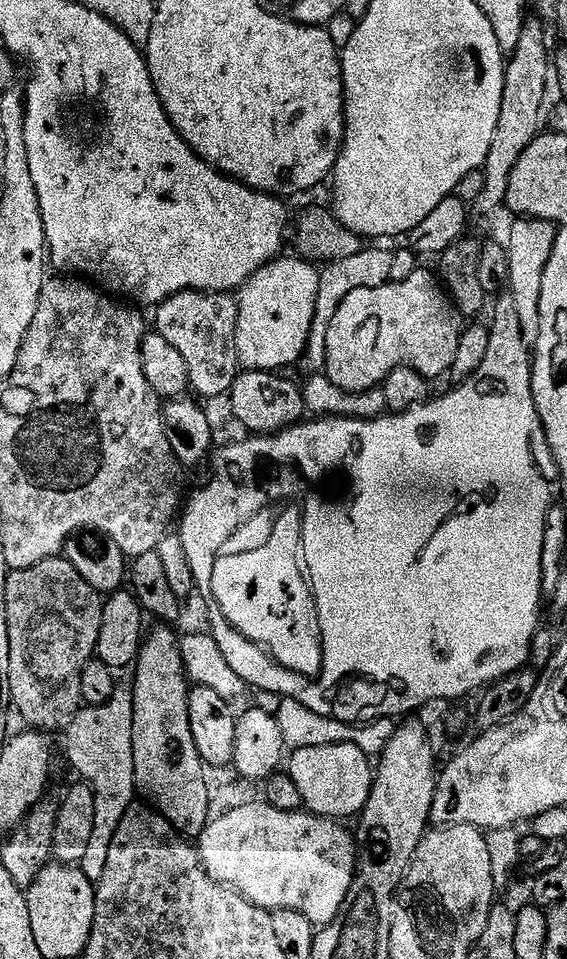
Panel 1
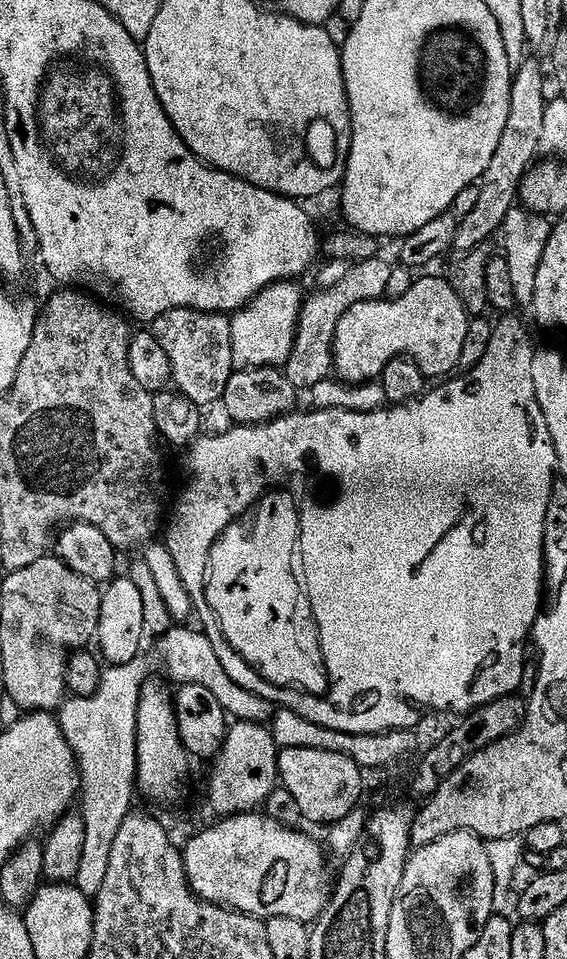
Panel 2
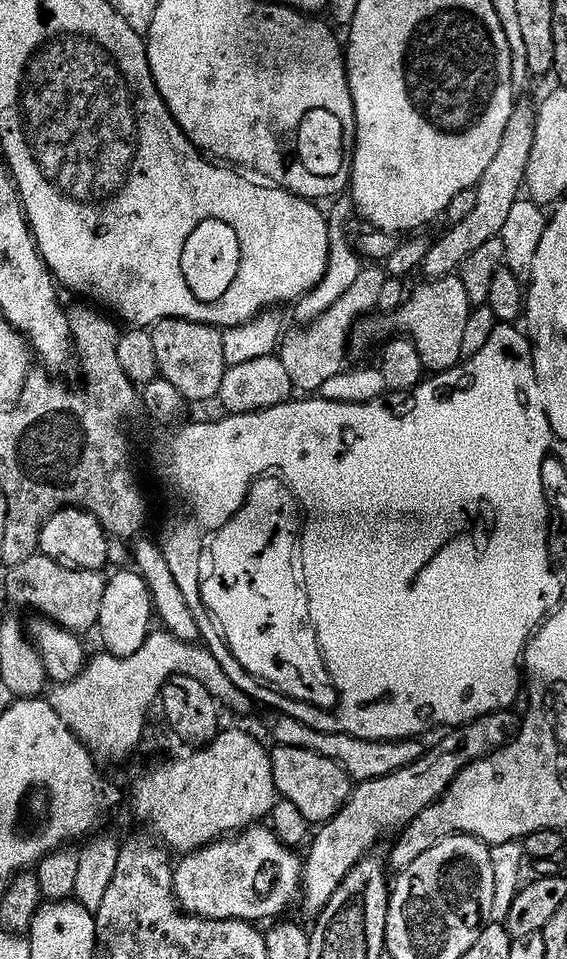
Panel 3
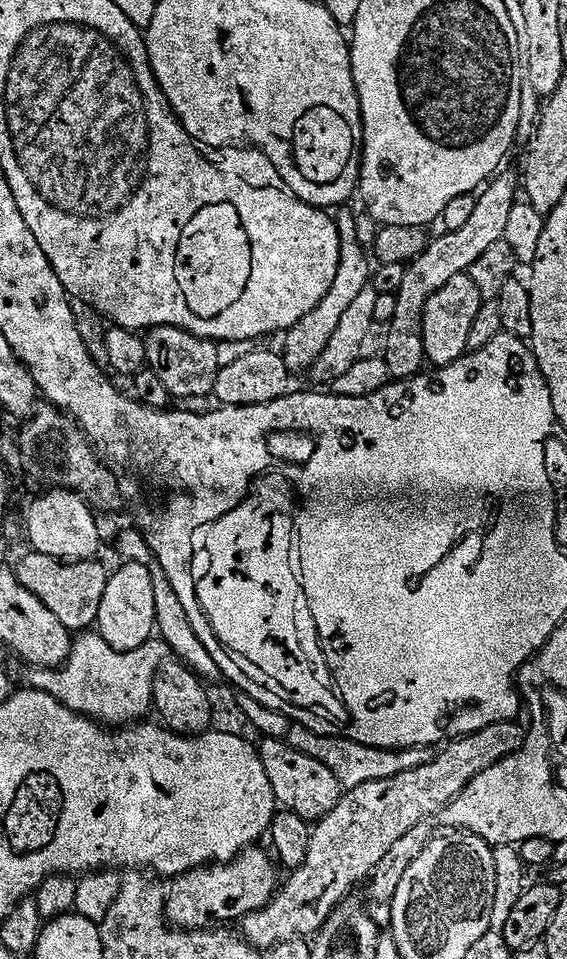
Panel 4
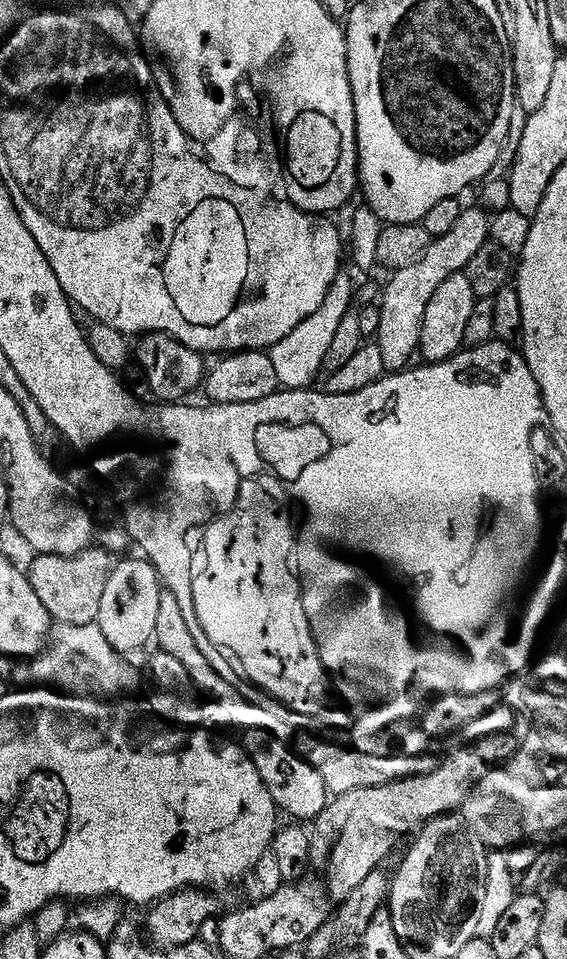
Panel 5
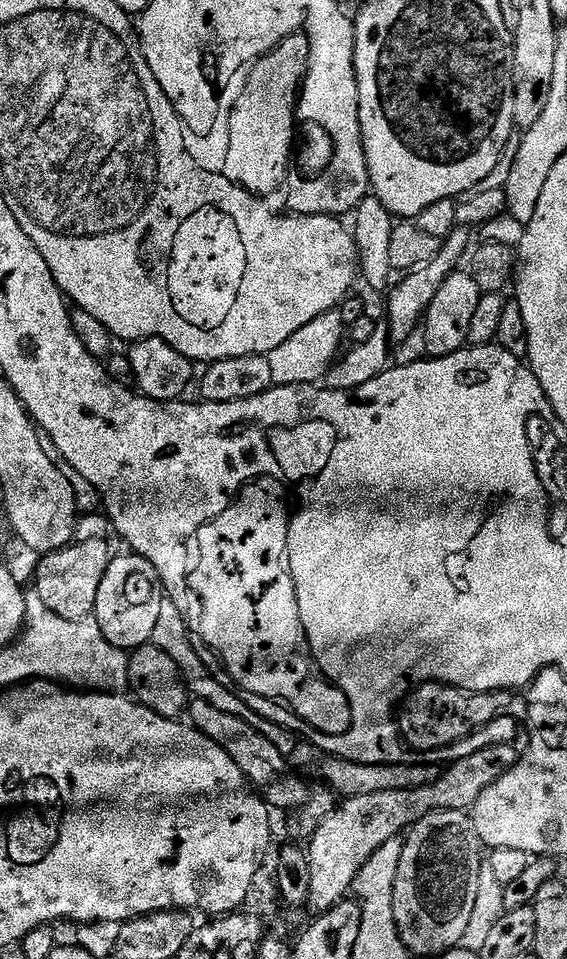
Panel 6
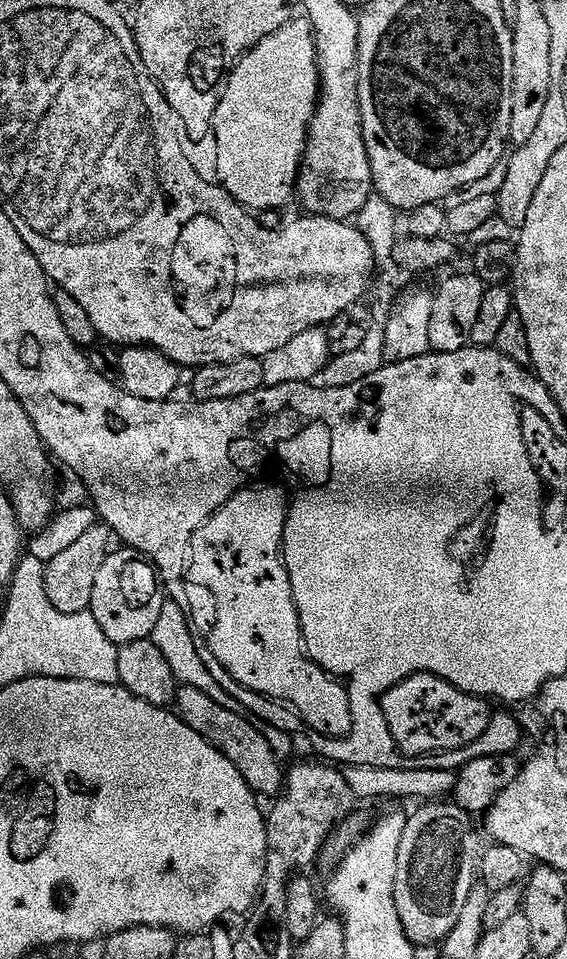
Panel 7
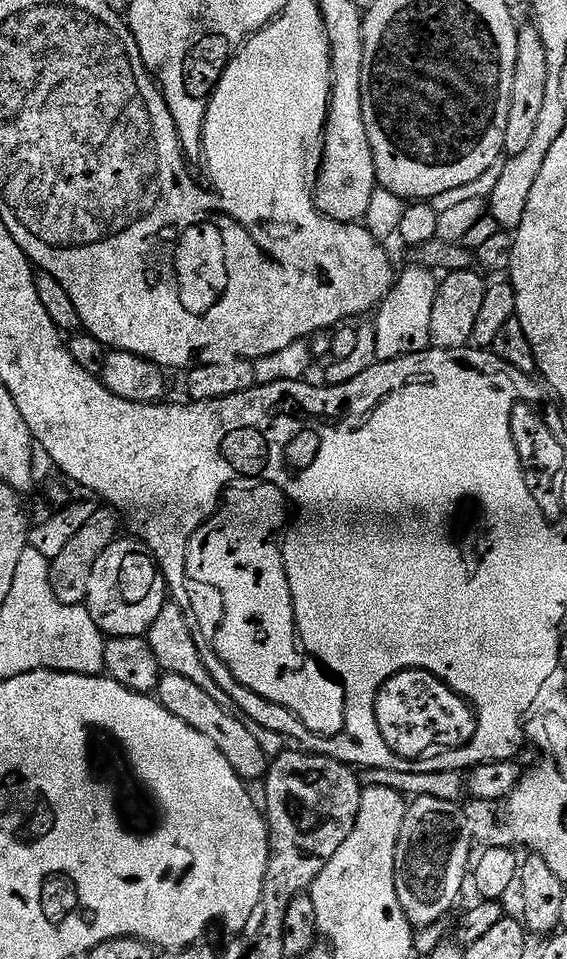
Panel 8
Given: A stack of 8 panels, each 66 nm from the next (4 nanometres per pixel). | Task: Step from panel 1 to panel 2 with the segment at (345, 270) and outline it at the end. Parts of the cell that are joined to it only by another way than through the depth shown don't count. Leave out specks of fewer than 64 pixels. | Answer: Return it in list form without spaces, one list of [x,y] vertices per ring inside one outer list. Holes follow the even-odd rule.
[[[377,256],[366,261],[353,263],[338,284],[317,291],[302,307],[291,355],[284,365],[287,378],[297,391],[310,392],[314,386],[329,379],[334,372],[333,342],[338,323],[350,307],[364,300],[383,299],[392,280],[392,268],[388,261]]]

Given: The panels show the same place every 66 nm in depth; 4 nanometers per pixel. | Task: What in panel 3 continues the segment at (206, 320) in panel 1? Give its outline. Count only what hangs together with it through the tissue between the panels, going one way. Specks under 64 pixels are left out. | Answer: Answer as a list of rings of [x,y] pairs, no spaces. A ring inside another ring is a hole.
[[[162,320],[151,329],[151,333],[156,366],[157,369],[162,370],[163,380],[171,382],[189,402],[195,401],[196,395],[200,395],[204,400],[215,401],[222,390],[222,378],[229,370],[226,353],[223,349],[224,332],[212,327],[211,324],[199,324],[189,320]]]

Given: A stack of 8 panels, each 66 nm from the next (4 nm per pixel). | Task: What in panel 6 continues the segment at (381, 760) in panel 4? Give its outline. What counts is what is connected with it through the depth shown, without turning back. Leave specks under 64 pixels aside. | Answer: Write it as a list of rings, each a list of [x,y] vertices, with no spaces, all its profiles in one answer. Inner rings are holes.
[[[307,742],[290,752],[290,760],[301,773],[320,772],[325,785],[331,786],[341,797],[375,794],[390,790],[410,790],[434,783],[441,776],[441,769],[432,762],[413,762],[410,764],[359,764],[353,760],[344,760],[340,756],[326,755],[325,749],[315,748]]]

